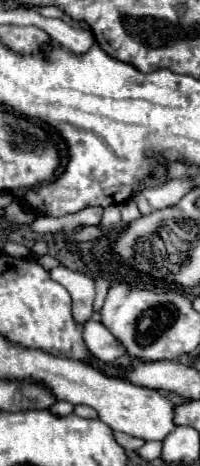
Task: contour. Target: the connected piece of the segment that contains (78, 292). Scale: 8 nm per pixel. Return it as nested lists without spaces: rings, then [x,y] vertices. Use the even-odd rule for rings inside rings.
[[[57,266],[49,270],[49,276],[63,284],[63,288],[71,294],[73,300],[73,320],[77,324],[85,324],[93,314],[93,298],[95,298],[95,282],[87,278],[85,274],[67,270],[63,266]]]

